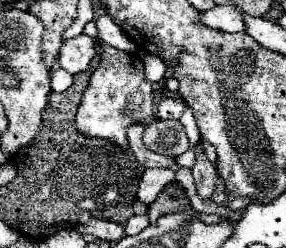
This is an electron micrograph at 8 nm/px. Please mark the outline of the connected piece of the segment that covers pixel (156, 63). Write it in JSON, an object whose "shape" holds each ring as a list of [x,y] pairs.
{"shape":[[[146,55],[144,57],[144,67],[146,67],[146,77],[148,77],[150,83],[160,83],[165,80],[166,65],[160,57]]]}

